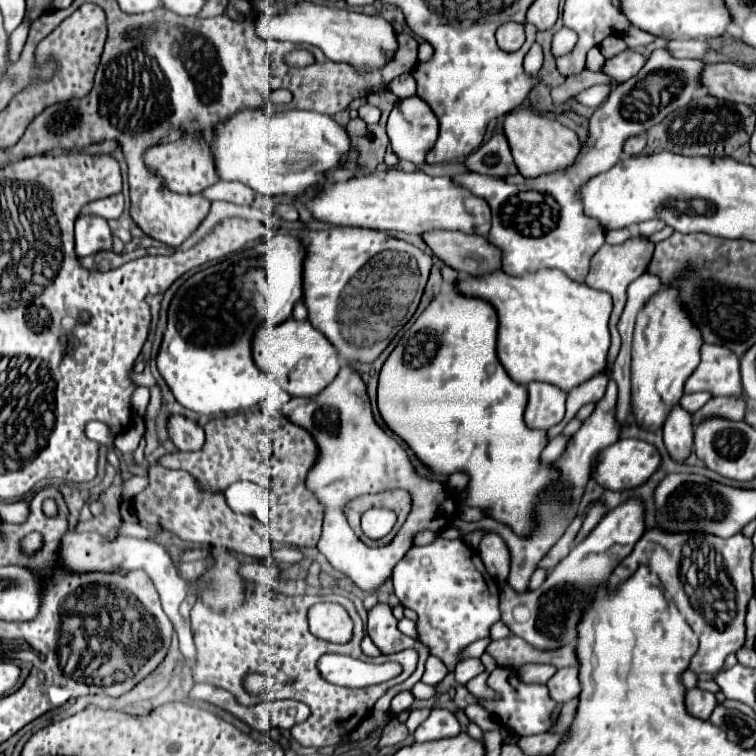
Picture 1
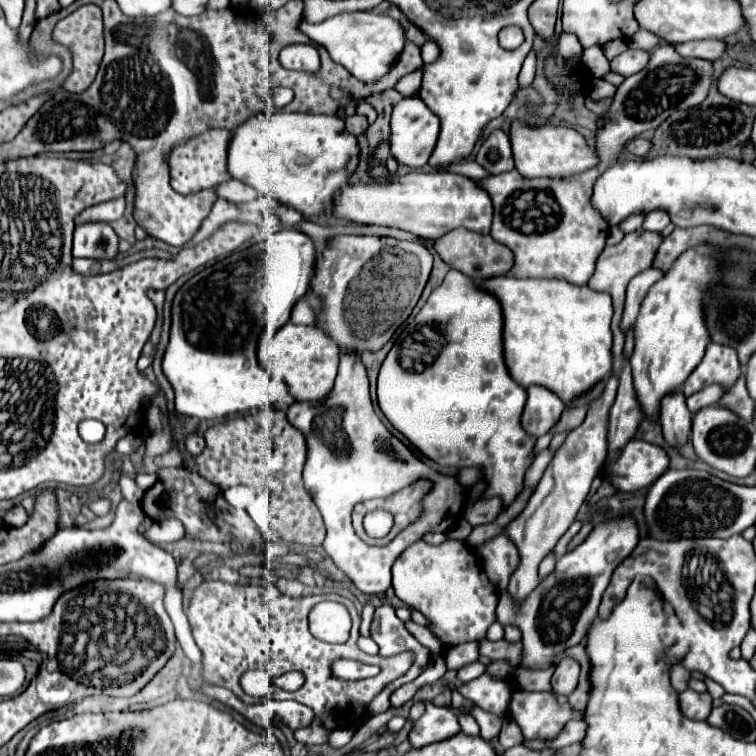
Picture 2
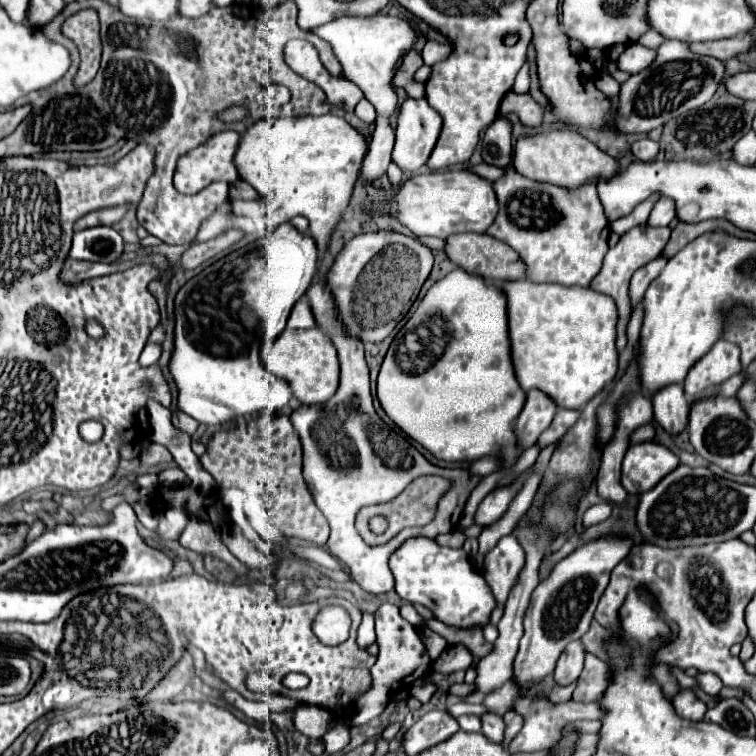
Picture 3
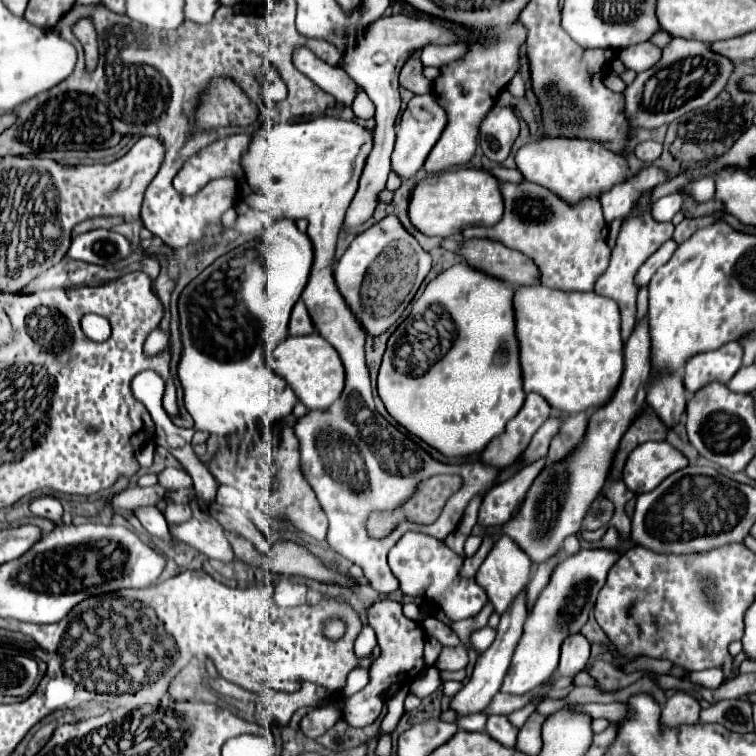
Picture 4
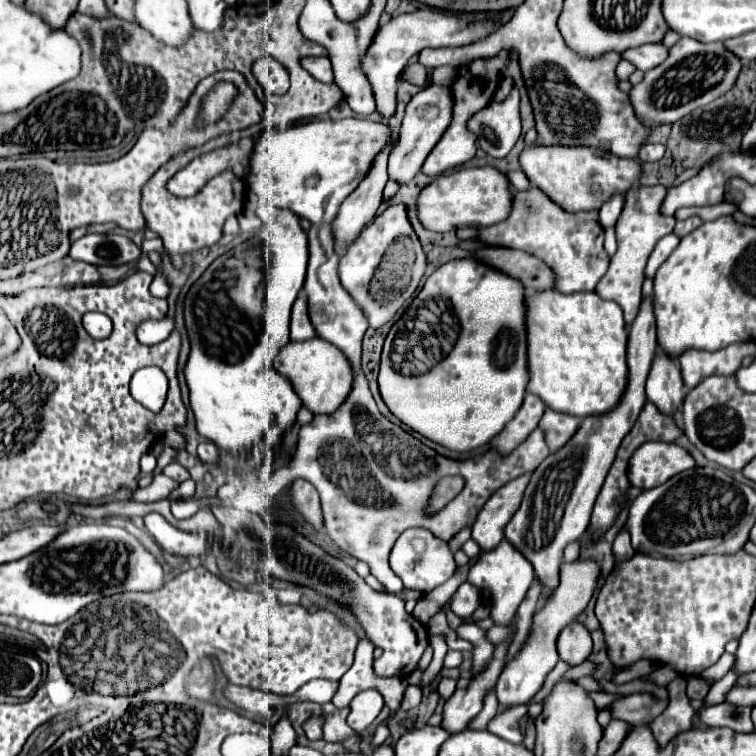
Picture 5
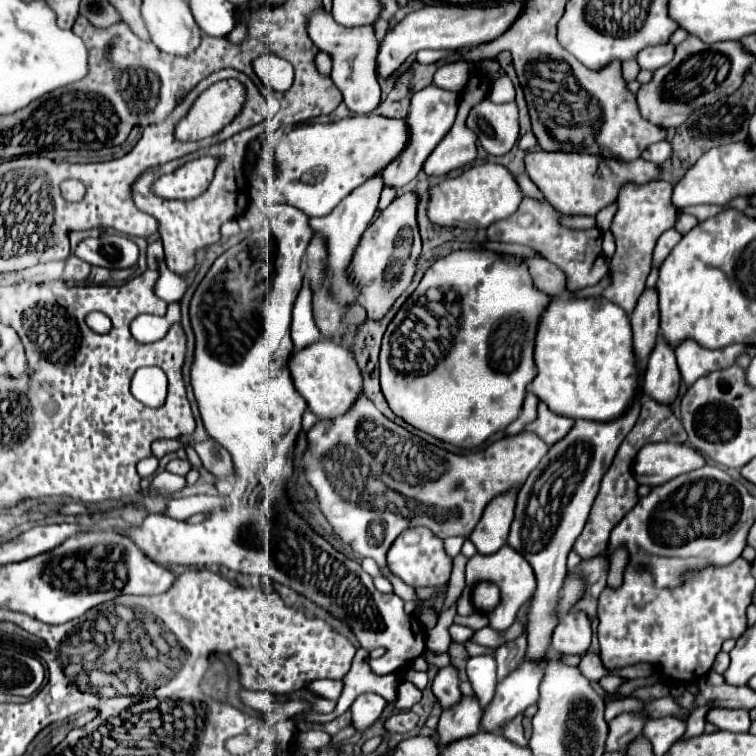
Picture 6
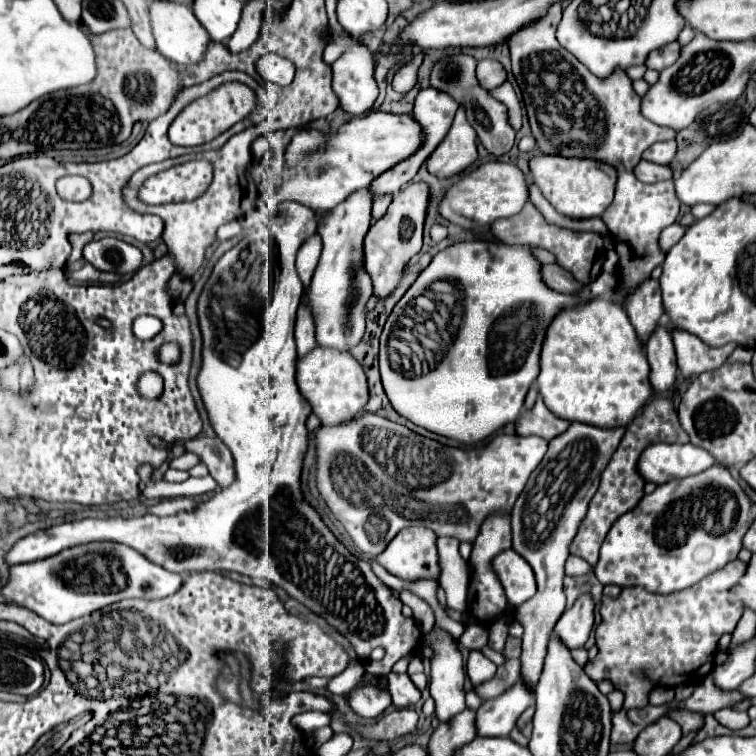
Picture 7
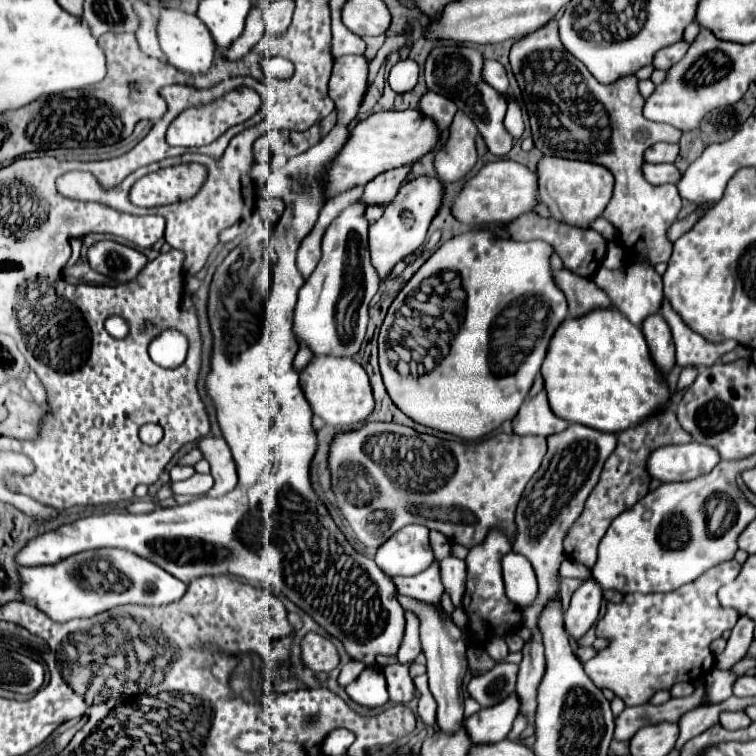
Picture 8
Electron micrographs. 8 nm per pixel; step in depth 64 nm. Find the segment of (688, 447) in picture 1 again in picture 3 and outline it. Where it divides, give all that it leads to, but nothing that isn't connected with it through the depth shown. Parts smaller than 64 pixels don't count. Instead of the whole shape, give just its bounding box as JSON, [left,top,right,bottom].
[652,384,690,436]

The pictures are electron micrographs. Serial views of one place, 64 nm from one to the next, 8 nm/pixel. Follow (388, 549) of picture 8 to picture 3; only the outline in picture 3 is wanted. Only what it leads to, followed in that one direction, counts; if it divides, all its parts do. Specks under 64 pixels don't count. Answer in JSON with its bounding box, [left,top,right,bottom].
[390,538,496,630]

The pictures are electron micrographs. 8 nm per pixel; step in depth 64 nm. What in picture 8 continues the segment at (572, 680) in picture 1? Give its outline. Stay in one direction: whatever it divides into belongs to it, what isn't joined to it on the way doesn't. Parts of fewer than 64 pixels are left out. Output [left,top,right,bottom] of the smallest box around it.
[564,580,602,642]

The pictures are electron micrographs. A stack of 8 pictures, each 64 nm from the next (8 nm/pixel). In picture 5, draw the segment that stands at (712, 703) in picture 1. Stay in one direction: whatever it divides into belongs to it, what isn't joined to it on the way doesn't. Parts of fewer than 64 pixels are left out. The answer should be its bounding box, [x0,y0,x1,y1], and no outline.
[650,678,696,746]

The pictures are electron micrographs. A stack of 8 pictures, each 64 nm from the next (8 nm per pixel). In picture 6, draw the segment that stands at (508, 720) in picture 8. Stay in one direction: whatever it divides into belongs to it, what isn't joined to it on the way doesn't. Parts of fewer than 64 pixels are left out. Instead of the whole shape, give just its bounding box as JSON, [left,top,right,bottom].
[482,654,550,732]

